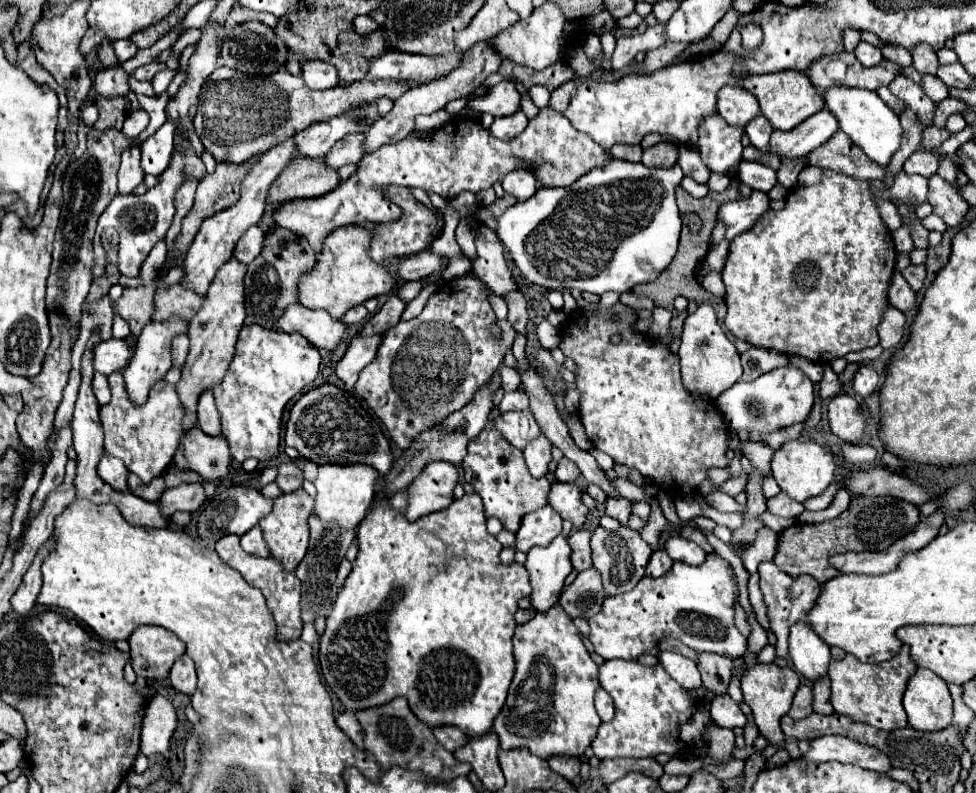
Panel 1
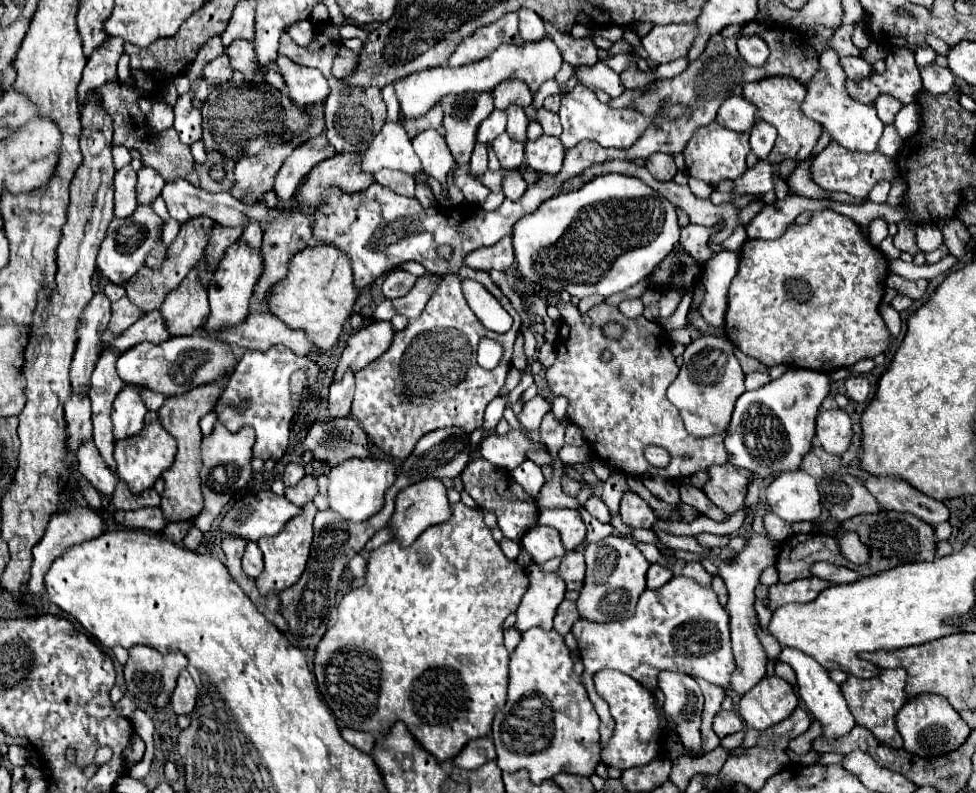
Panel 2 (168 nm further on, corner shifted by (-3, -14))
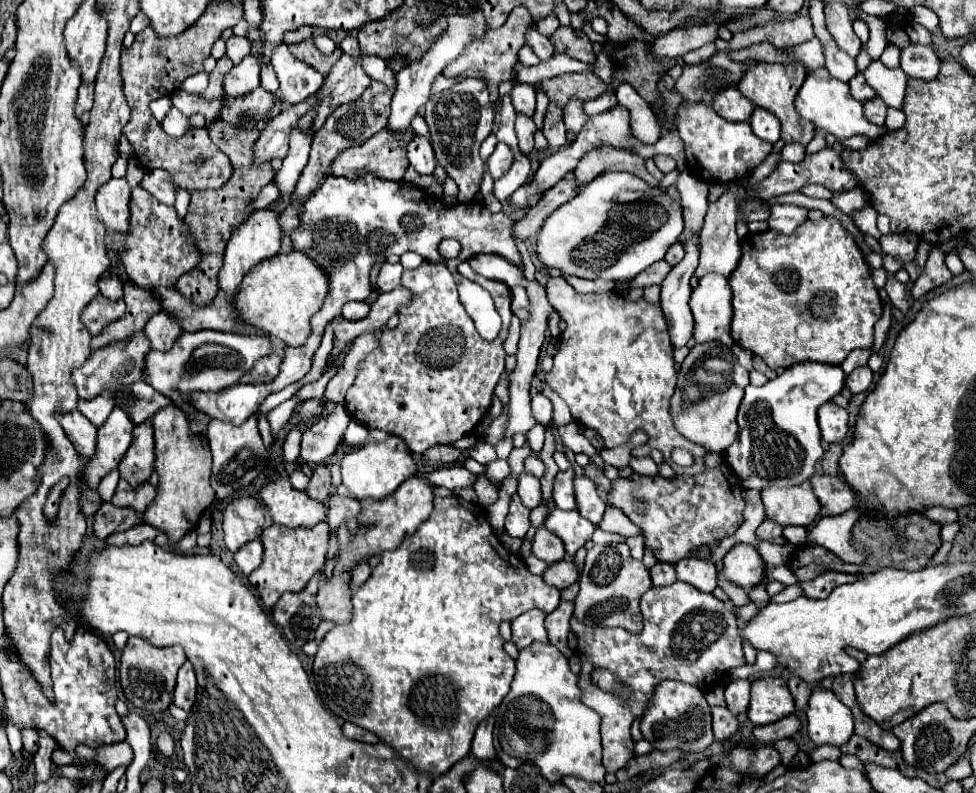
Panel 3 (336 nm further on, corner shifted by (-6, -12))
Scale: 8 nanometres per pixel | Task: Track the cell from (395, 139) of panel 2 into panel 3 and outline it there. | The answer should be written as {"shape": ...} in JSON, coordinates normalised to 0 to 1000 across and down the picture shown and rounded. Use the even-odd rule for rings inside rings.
{"shape":[[[463,20],[463,35],[459,35],[459,40],[455,40],[455,45],[451,45],[451,50],[447,50],[447,55],[441,61],[441,66],[436,66],[432,71],[432,76],[428,76],[426,81],[420,81],[406,93],[408,108],[406,108],[406,116],[402,124],[402,141],[400,141],[398,159],[395,159],[395,164],[402,172],[412,172],[420,161],[422,149],[428,144],[430,134],[434,134],[441,121],[443,101],[453,93],[457,81],[461,81],[463,76],[467,76],[467,71],[471,71],[471,66],[480,55],[480,50],[494,45],[496,40],[498,40],[498,33],[496,33],[496,25],[492,25],[492,20],[475,20],[475,25],[471,25],[469,20]]]}

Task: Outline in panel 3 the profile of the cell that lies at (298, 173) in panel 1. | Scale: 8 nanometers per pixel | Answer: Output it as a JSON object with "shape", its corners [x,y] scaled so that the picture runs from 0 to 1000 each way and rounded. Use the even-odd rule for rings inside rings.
{"shape":[[[387,166],[371,184],[361,184],[348,192],[338,207],[338,219],[355,222],[357,227],[371,219],[385,219],[391,227],[412,227],[416,212],[416,187],[414,192],[410,192],[410,187],[402,187],[398,166]]]}

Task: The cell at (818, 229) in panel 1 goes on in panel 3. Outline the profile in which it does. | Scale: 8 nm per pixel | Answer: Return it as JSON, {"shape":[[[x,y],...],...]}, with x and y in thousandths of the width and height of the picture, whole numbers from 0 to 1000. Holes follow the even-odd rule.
{"shape":[[[844,272],[838,280],[826,277],[820,282],[811,295],[799,295],[799,293],[779,293],[779,295],[766,295],[760,300],[760,325],[756,338],[748,346],[748,361],[750,361],[750,388],[752,388],[752,401],[750,401],[750,426],[756,436],[768,441],[770,446],[777,446],[791,467],[795,464],[807,464],[820,456],[844,456],[844,459],[863,459],[865,451],[877,441],[877,439],[891,439],[895,434],[895,409],[904,398],[904,378],[900,373],[900,366],[893,356],[891,348],[891,335],[879,313],[875,298],[855,275],[855,272]]]}

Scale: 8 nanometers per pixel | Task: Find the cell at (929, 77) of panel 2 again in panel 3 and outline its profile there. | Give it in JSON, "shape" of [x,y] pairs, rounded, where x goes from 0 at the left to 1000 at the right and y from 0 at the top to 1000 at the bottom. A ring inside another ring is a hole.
{"shape":[[[932,55],[932,58],[924,61],[922,86],[934,98],[957,101],[963,91],[963,73],[959,71],[955,58]]]}

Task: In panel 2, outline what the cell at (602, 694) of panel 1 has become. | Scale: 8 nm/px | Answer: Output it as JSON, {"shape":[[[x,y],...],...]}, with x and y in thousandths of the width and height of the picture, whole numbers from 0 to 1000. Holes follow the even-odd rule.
{"shape":[[[692,726],[673,744],[661,744],[655,752],[651,777],[642,782],[622,787],[591,782],[587,787],[587,797],[593,812],[595,835],[599,840],[595,858],[615,907],[616,942],[628,928],[630,910],[623,888],[610,870],[608,850],[612,845],[636,845],[638,850],[644,850],[647,855],[657,860],[667,873],[673,870],[673,852],[677,845],[720,855],[741,868],[747,868],[747,855],[753,845],[745,769],[737,762],[735,749],[726,739],[716,739],[704,726]]]}

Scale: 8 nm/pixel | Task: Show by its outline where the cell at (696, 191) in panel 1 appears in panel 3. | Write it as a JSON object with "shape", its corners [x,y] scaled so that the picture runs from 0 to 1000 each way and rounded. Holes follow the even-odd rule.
{"shape":[[[748,232],[748,240],[744,240],[734,255],[727,255],[725,270],[721,275],[719,295],[717,295],[717,335],[713,338],[713,351],[719,351],[725,343],[738,343],[742,348],[748,348],[752,338],[758,330],[758,303],[754,298],[754,265],[756,265],[756,235]]]}

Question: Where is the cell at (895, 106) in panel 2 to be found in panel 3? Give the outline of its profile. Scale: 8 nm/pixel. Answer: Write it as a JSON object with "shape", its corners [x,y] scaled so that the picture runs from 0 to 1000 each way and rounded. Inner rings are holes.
{"shape":[[[898,121],[898,124],[893,124],[893,126],[887,126],[887,129],[885,129],[885,139],[887,139],[887,144],[889,144],[889,151],[893,151],[895,156],[906,159],[910,134],[908,134],[908,129],[906,129],[902,121]]]}

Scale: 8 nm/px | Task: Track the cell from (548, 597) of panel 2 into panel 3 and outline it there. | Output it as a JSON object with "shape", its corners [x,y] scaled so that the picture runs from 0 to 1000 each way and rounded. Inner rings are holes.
{"shape":[[[541,769],[535,777],[525,782],[525,810],[531,817],[537,817],[541,812],[545,812],[545,807],[553,807],[553,810],[561,810],[561,797],[557,792],[557,779],[559,772],[557,769]]]}

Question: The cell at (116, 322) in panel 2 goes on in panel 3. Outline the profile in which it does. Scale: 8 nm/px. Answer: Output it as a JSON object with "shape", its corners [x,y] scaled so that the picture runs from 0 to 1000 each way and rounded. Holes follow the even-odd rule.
{"shape":[[[98,373],[90,388],[84,393],[84,404],[86,409],[90,411],[92,421],[94,424],[100,424],[105,421],[105,416],[113,409],[113,406],[119,406],[123,404],[125,398],[129,396],[129,383],[127,378],[119,378],[119,381],[111,381],[107,373]]]}

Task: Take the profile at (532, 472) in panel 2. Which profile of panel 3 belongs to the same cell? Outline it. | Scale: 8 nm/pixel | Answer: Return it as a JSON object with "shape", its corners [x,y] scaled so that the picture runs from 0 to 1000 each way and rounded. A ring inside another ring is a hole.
{"shape":[[[535,595],[531,600],[531,625],[537,631],[537,636],[541,641],[549,641],[555,633],[555,618],[553,618],[553,605],[543,598],[543,595]]]}

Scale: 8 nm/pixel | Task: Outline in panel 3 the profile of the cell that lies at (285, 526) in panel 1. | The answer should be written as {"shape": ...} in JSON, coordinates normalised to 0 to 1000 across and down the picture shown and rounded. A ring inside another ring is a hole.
{"shape":[[[326,658],[320,666],[283,666],[279,661],[268,671],[266,683],[270,689],[270,706],[266,716],[254,726],[254,731],[266,747],[270,764],[279,767],[289,747],[307,747],[334,709],[336,661]]]}

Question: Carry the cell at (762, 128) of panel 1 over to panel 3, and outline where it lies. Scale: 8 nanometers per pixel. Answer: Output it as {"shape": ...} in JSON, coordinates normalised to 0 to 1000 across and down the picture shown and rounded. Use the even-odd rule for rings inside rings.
{"shape":[[[773,136],[773,144],[768,149],[768,159],[770,159],[770,166],[781,174],[783,179],[797,179],[799,177],[799,154],[797,149],[787,141],[787,139],[781,139],[781,136]]]}

